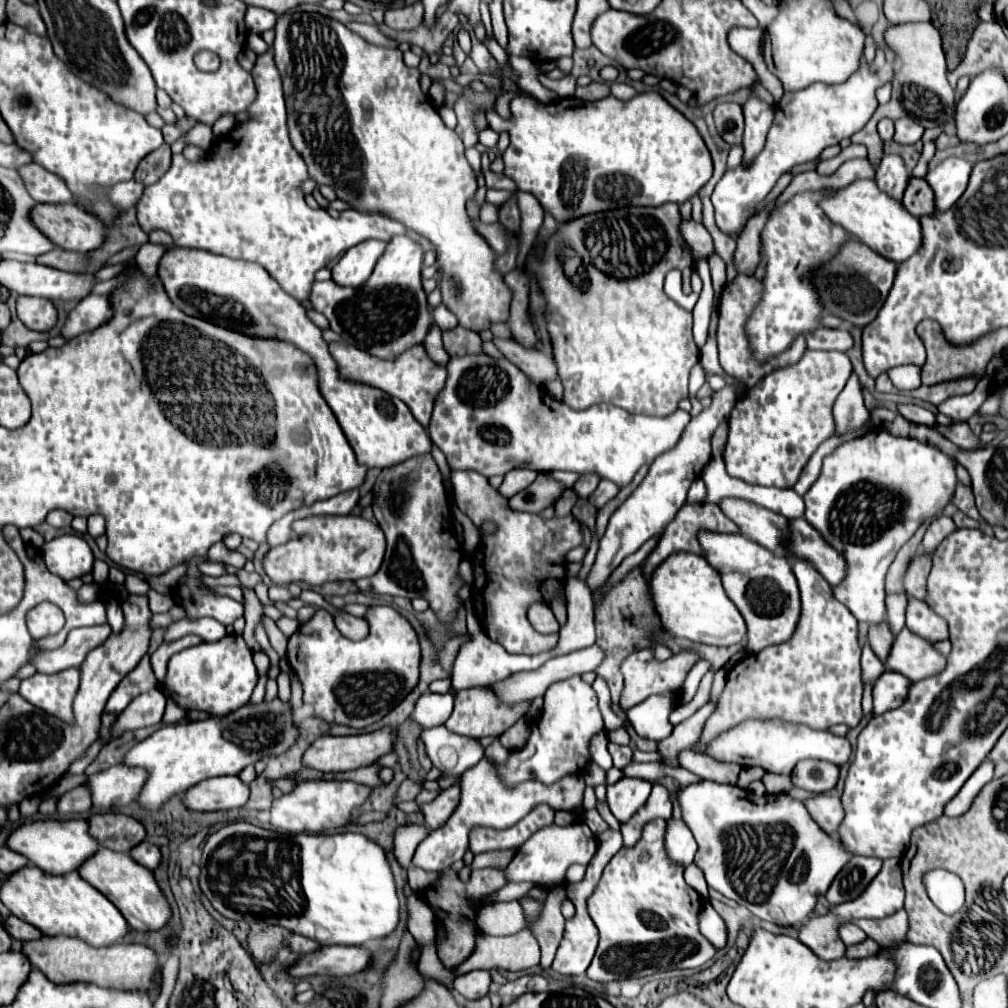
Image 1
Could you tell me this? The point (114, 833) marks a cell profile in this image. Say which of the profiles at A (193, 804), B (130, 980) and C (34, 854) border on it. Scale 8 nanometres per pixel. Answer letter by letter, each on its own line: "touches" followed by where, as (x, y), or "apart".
A: apart
B: apart
C: touches (91, 835)

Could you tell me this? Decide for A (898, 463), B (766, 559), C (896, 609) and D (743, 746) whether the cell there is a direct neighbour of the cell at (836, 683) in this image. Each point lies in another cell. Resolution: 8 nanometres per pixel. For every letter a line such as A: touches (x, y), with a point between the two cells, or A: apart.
A: touches (843, 604)
B: touches (798, 616)
C: apart
D: touches (766, 719)

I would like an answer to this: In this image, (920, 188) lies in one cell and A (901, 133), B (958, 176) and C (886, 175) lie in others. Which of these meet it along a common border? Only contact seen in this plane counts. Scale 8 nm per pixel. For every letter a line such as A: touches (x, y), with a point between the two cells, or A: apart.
A: apart
B: touches (932, 192)
C: touches (904, 188)

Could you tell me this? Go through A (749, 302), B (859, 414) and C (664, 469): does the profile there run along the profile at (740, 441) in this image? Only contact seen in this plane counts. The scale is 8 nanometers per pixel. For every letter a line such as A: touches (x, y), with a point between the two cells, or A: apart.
A: touches (778, 368)
B: touches (835, 401)
C: touches (731, 411)

